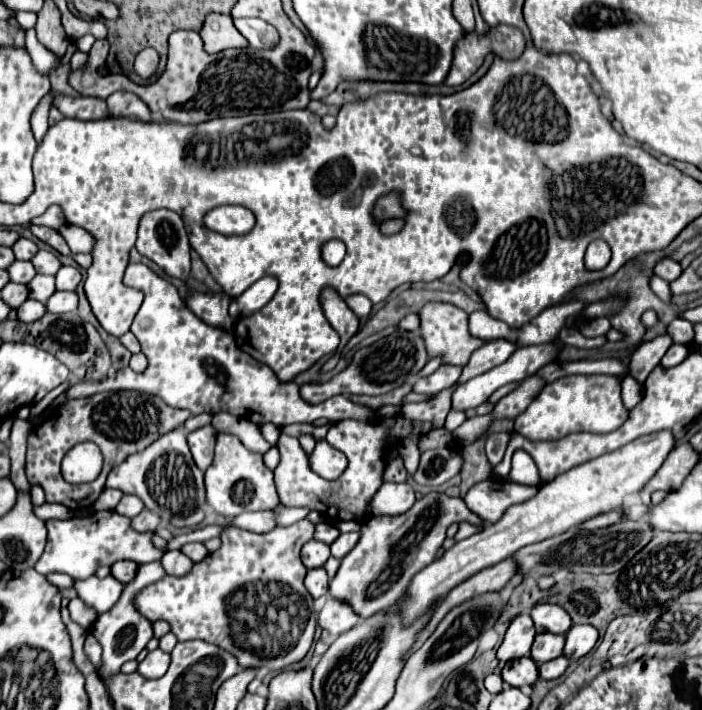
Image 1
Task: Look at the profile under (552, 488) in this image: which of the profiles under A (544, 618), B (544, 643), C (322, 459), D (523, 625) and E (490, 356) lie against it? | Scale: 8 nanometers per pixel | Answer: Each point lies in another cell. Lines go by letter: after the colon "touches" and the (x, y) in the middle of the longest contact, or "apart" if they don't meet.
A: apart
B: apart
C: apart
D: apart
E: apart

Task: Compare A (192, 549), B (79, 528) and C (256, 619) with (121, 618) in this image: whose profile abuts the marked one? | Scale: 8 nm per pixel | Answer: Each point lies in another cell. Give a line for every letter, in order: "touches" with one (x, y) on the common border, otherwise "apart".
A: apart
B: touches (149, 561)
C: touches (137, 593)

